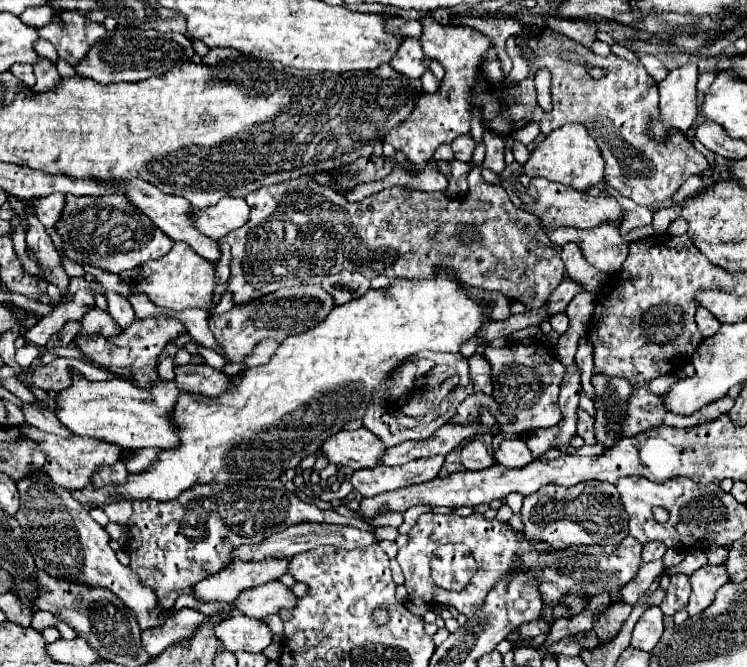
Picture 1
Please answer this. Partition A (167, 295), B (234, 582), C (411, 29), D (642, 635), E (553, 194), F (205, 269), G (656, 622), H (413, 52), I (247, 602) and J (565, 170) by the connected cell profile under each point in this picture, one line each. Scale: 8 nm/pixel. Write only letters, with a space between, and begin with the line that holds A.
A F
B
C
D G
E
H
I
J

